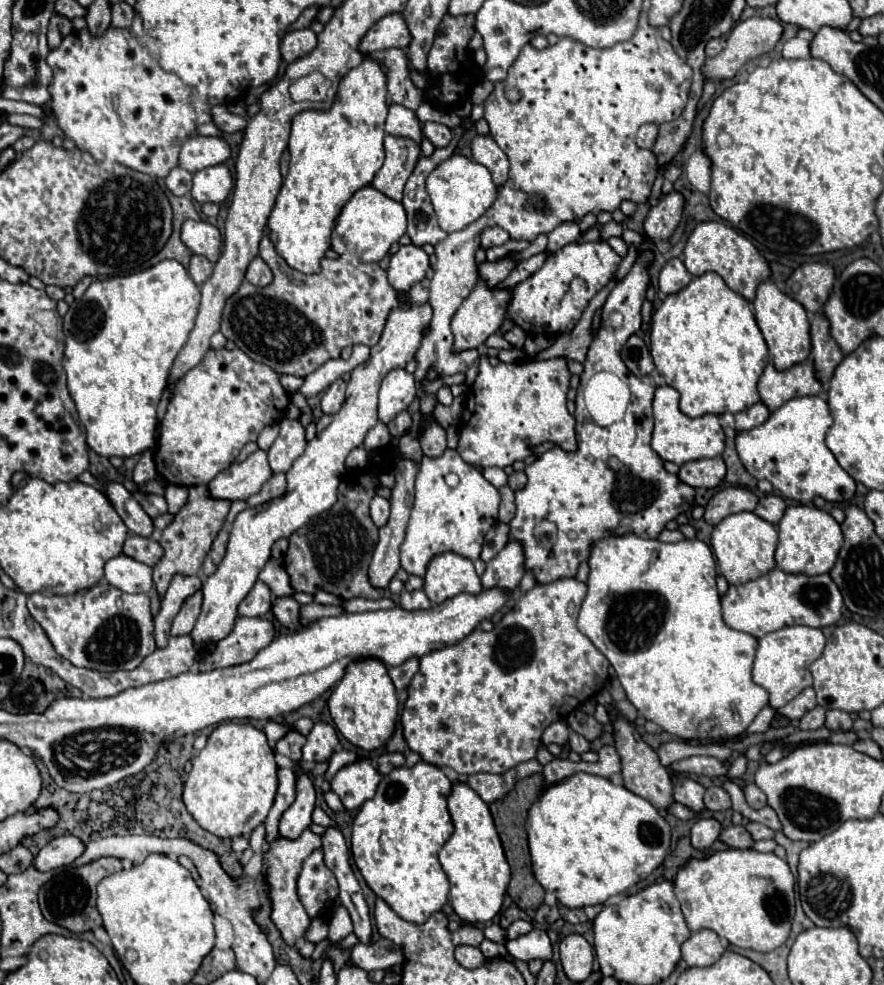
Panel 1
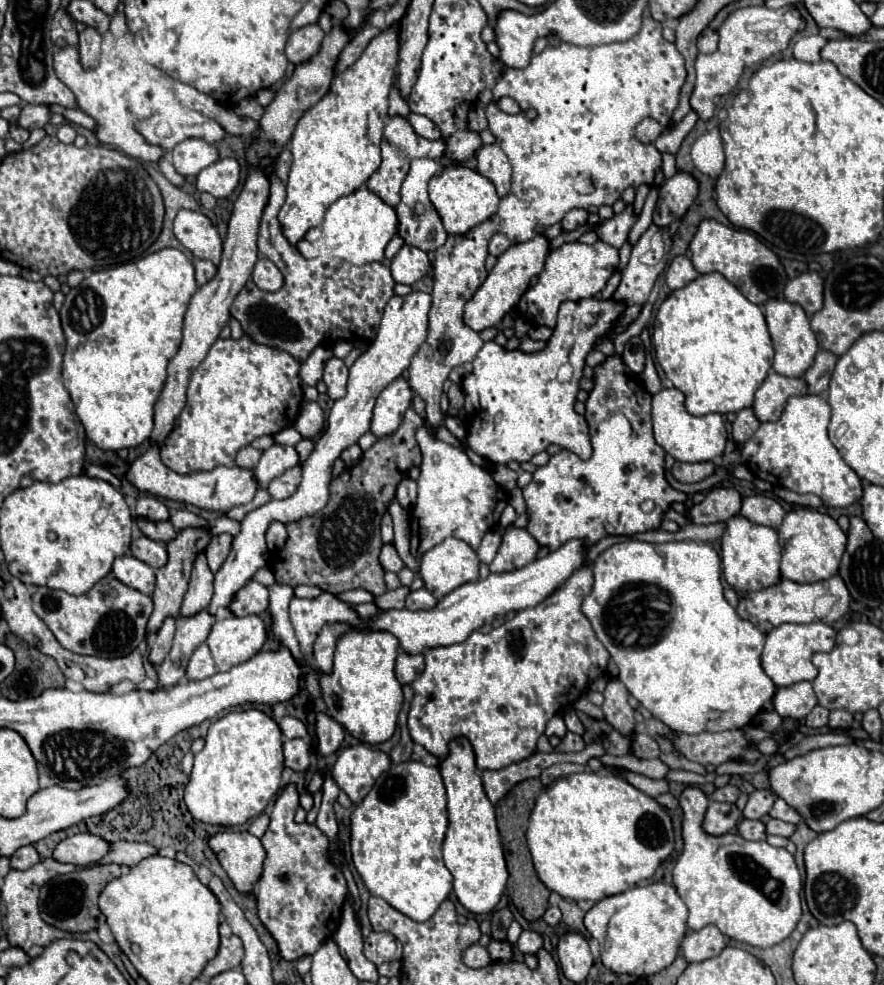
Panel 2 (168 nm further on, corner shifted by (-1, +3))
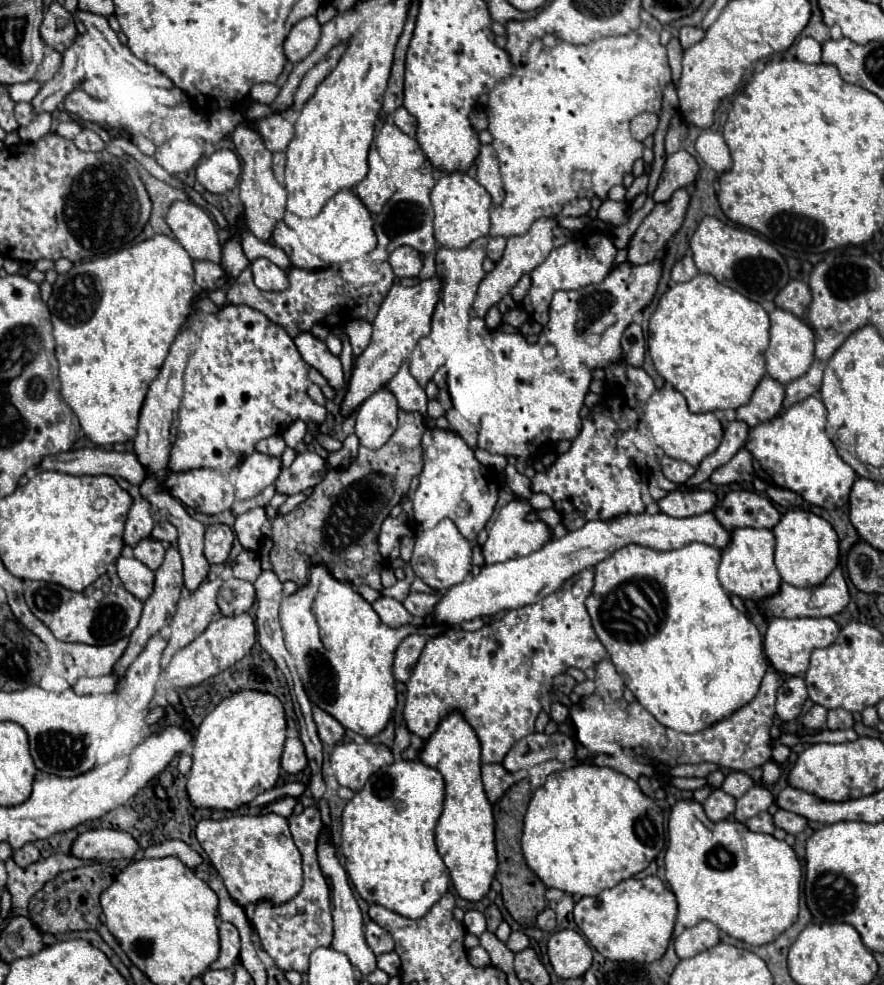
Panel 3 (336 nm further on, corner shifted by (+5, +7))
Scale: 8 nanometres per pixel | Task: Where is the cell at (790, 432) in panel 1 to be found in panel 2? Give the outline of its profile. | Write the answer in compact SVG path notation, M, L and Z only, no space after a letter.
M817 394L791 396L777 422L763 422L743 444L743 464L761 480L797 494L815 494L825 506L845 508L863 494L861 478L843 462L827 436L831 406Z

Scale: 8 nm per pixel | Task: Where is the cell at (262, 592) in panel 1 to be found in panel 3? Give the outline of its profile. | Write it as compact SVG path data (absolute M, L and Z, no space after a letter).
M229 578L223 582L217 594L217 606L223 616L239 616L247 612L255 602L255 588L247 580Z

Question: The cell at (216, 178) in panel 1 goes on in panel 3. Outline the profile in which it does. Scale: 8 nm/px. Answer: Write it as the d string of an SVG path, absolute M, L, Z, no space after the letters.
M217 150L205 158L197 170L195 178L213 194L223 194L231 190L241 174L241 162L233 150Z

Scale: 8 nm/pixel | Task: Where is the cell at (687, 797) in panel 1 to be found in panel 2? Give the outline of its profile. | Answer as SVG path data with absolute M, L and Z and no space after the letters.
M687 786L679 796L679 804L685 814L685 848L673 868L672 879L689 908L689 928L699 930L715 924L731 940L759 948L783 942L801 918L801 874L793 856L785 848L773 848L767 842L749 842L739 834L705 834L701 822L707 810L707 796L697 786Z

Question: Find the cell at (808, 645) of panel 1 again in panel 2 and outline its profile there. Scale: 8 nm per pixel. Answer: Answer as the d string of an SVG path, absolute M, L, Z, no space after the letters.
M811 622L811 624L781 624L767 634L765 648L763 648L763 670L773 680L777 688L787 688L797 682L809 680L813 682L817 676L817 668L811 664L811 656L815 652L829 652L835 646L837 632L825 622Z

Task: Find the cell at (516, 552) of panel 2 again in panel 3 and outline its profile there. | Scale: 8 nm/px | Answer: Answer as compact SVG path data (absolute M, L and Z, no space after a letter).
M515 498L501 508L493 528L489 530L489 538L483 544L485 564L497 564L497 562L507 562L511 558L517 558L517 556L527 556L551 540L551 528L545 522L527 520L527 514L531 514L531 512L535 512L535 510L531 508L531 504L525 498Z

